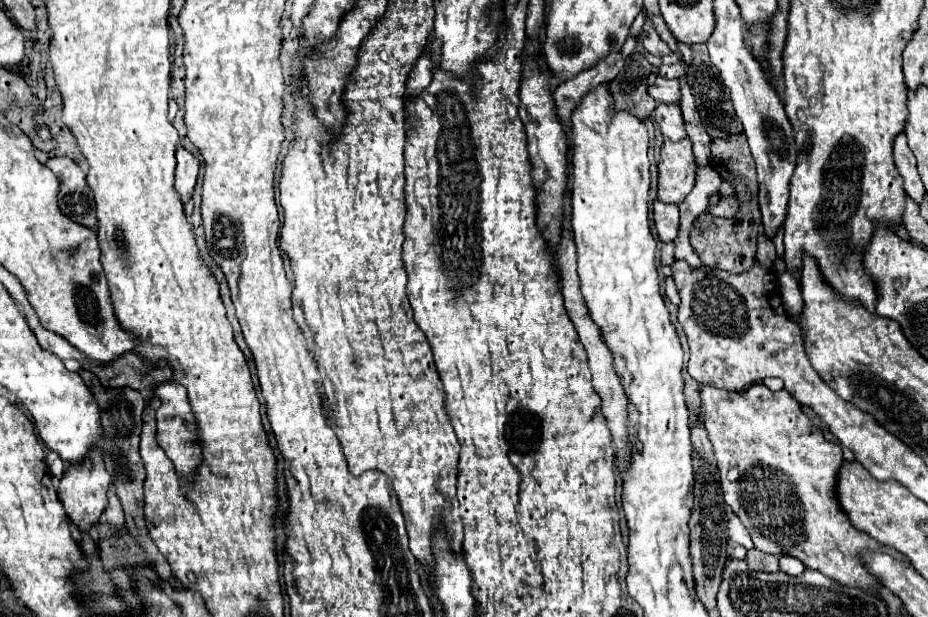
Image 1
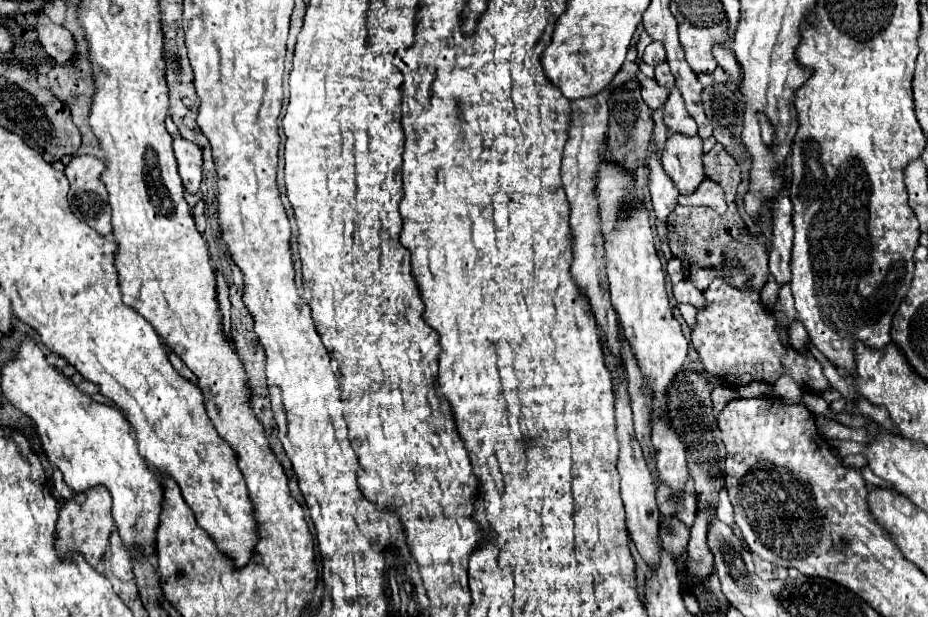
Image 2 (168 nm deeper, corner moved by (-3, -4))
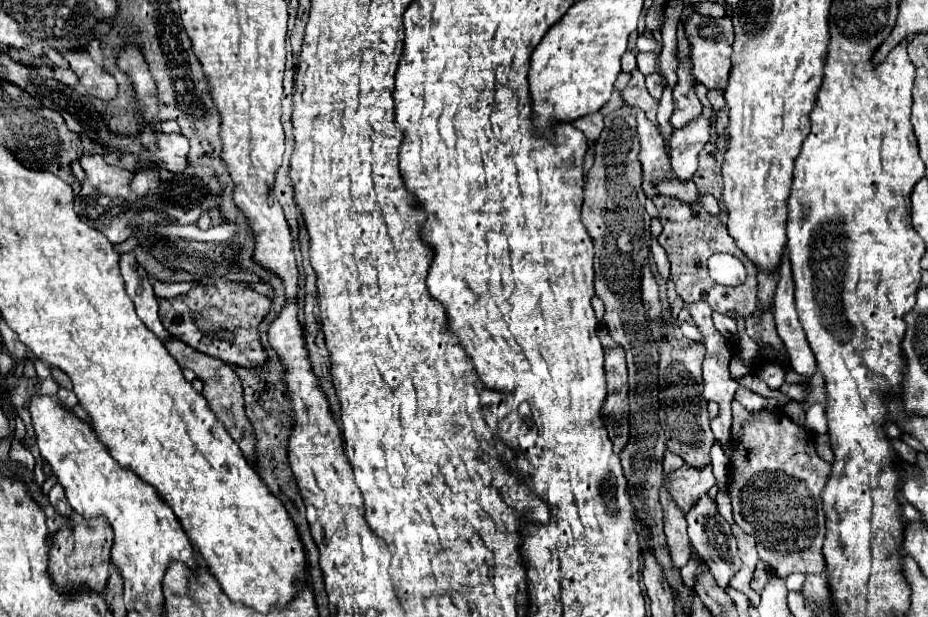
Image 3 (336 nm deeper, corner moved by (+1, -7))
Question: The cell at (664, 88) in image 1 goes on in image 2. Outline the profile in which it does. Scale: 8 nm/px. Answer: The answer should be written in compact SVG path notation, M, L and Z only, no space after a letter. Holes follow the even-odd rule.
M638 74L638 80L640 80L640 86L642 86L642 98L644 102L652 108L652 110L658 110L664 106L664 102L668 100L668 90L662 88L656 80L652 78L646 78L644 74Z

